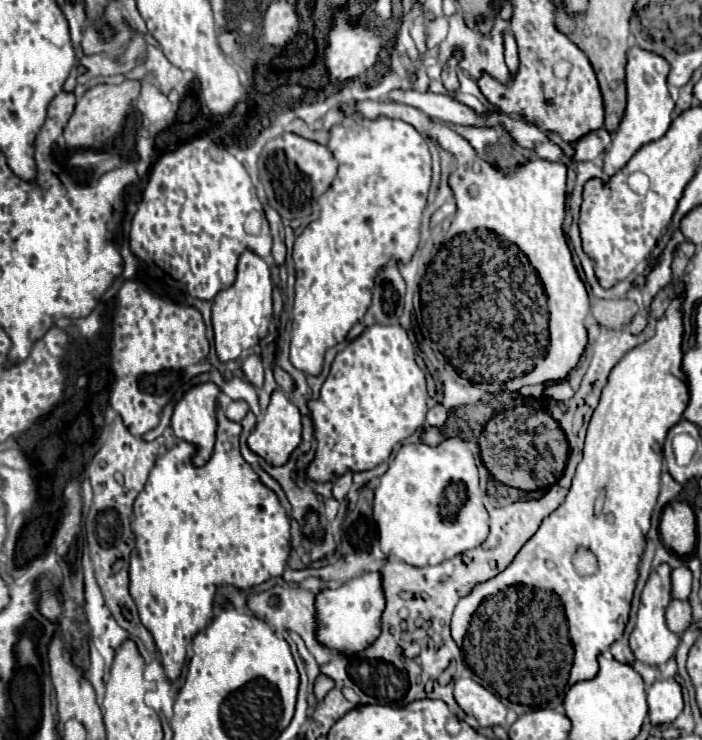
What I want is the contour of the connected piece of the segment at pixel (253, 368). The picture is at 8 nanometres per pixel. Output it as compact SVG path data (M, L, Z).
M252 353L252 355L248 355L248 357L244 359L244 363L242 363L242 375L244 375L244 379L246 379L248 383L252 383L256 389L262 387L262 383L264 383L264 369L262 369L262 359L260 359L260 355Z

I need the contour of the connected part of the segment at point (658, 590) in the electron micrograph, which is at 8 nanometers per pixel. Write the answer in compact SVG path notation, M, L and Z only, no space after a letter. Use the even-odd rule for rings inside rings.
M662 563L658 565L648 581L646 581L646 587L642 591L642 599L640 599L640 609L638 609L638 621L636 621L636 627L630 635L630 647L636 655L638 661L644 661L648 665L664 665L668 659L674 657L678 645L680 645L680 637L676 633L672 633L666 625L666 609L672 601L672 585L670 585L670 573L672 573L672 567L668 563Z

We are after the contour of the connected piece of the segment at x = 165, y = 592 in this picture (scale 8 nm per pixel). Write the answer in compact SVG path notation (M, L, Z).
M218 409L218 433L216 433L216 445L214 445L214 453L212 457L208 459L208 463L204 467L194 467L192 465L192 453L194 453L194 447L188 445L188 443L178 443L174 445L172 449L164 451L158 459L156 459L156 467L150 471L150 477L148 477L148 483L144 485L144 491L136 497L134 501L134 521L132 521L132 531L136 535L136 547L132 551L132 557L130 557L130 593L138 605L138 613L140 613L140 621L142 625L152 633L154 637L154 643L162 655L162 667L164 667L164 675L170 679L170 681L176 681L180 671L182 671L182 665L186 661L186 647L188 643L194 639L194 635L198 631L202 631L208 621L212 619L212 607L214 607L214 595L220 587L224 585L232 585L240 591L246 591L250 587L256 587L272 577L280 577L282 571L284 571L284 565L286 565L286 559L290 555L290 519L288 515L284 513L284 507L280 505L278 497L260 483L258 475L252 471L252 467L242 459L240 455L240 447L238 447L238 437L240 437L240 423L234 423L234 421L228 421L222 413L222 409Z

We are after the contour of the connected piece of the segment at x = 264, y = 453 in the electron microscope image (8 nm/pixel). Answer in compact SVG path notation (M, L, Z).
M274 391L264 417L248 437L248 447L270 465L284 465L298 447L300 433L298 407L282 391Z

